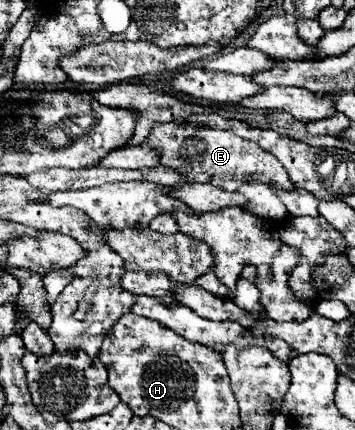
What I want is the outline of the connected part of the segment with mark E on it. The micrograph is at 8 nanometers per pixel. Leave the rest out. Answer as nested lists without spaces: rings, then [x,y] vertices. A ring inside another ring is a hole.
[[[168,122],[154,126],[146,142],[160,150],[162,166],[180,170],[180,174],[184,174],[188,182],[208,182],[228,192],[234,192],[242,184],[256,184],[256,182],[276,184],[284,190],[290,190],[294,186],[286,170],[270,152],[262,150],[256,142],[238,138],[234,132],[228,130],[190,126],[186,122]]]

